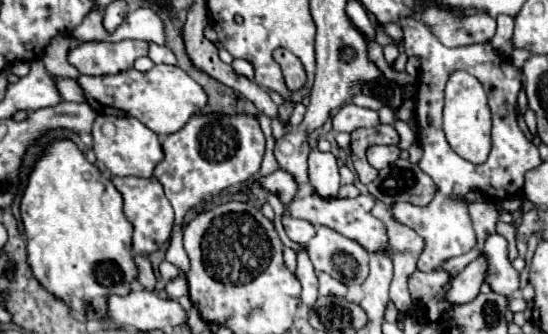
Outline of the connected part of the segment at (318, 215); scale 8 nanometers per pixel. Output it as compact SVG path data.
M297 194L287 204L287 214L291 218L305 218L313 226L329 226L329 228L337 230L339 234L359 242L367 252L387 250L385 228L371 214L373 204L375 204L375 198L371 194L359 194L357 198L321 198L321 196L301 196L301 194Z

